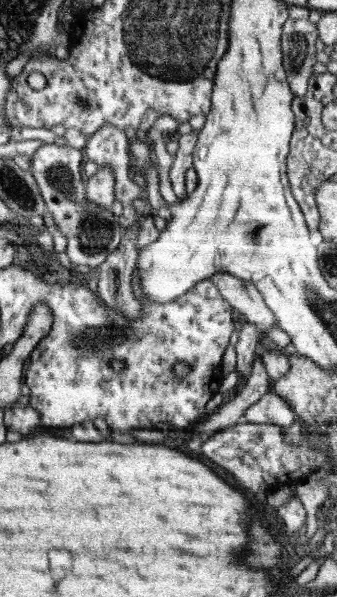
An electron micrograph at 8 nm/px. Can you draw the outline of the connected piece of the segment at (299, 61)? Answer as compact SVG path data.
M288 18L281 37L282 67L294 96L304 96L316 64L316 24L310 20Z

